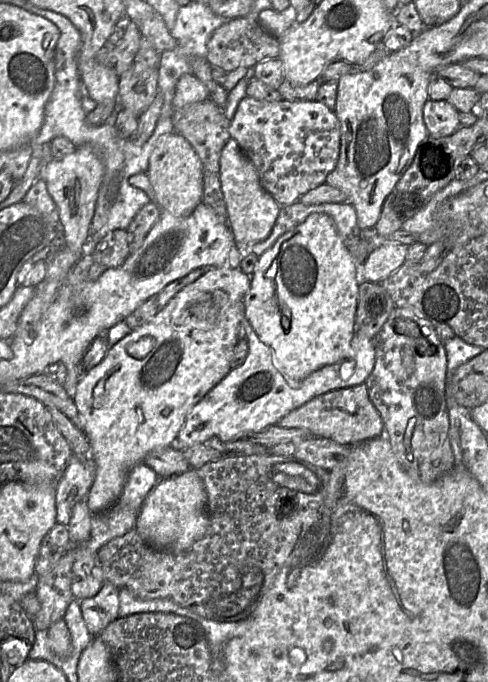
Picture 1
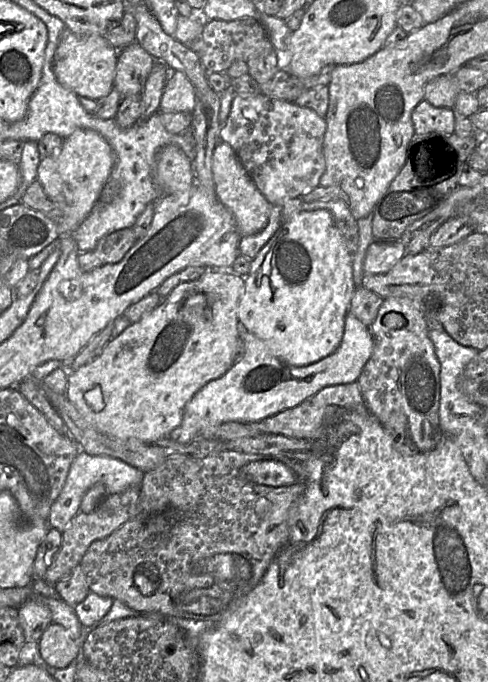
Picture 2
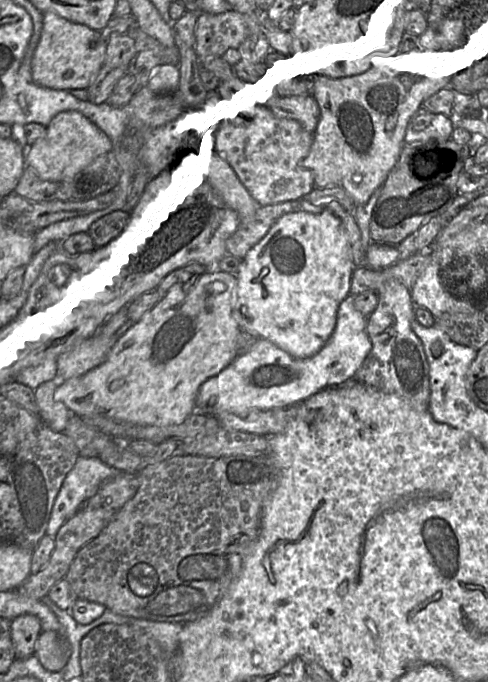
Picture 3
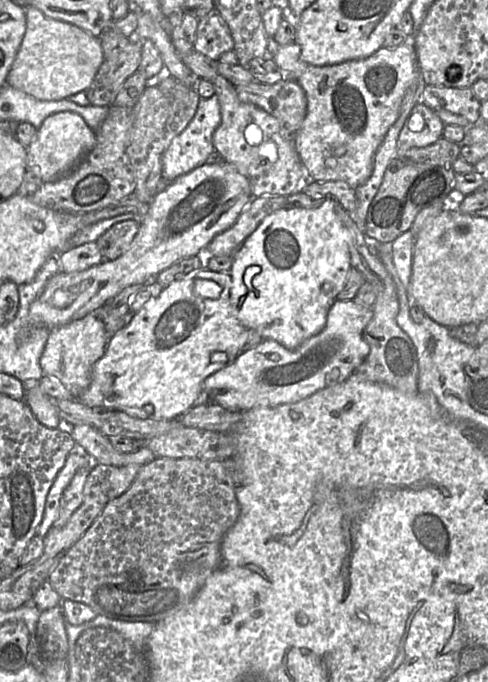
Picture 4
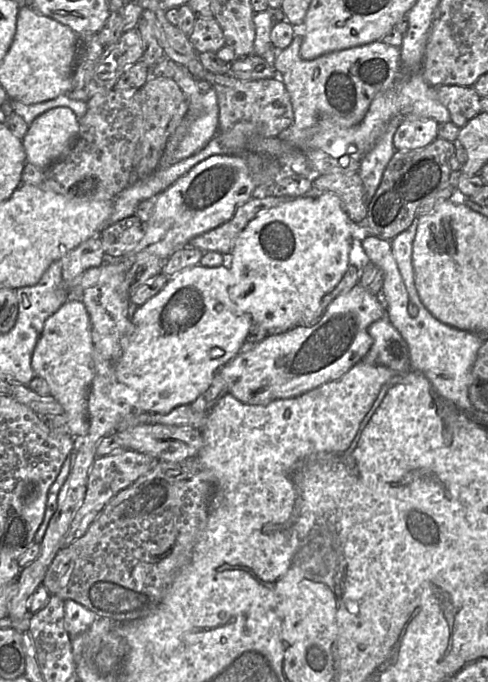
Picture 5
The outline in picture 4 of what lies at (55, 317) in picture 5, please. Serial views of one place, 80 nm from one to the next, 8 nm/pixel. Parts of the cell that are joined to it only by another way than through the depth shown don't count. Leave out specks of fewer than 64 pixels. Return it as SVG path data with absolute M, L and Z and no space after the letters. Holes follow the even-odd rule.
M88 314L81 319L50 330L40 357L43 376L59 379L67 390L74 396L78 396L89 386L92 367L105 354L111 337L106 332L104 323L95 314ZM80 424L68 427L75 442L87 451L93 462L113 466L129 464L144 466L156 459L154 453L147 447L126 453L117 451L109 437L90 425Z

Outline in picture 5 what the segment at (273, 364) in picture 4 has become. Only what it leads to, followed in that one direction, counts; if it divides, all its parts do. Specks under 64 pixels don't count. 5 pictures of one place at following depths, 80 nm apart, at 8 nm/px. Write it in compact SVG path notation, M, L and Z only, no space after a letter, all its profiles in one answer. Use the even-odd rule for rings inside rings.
M359 283L347 293L334 298L324 309L322 316L311 326L300 326L281 333L270 333L256 344L246 344L242 350L218 371L227 386L227 394L242 403L267 405L276 400L301 396L326 383L344 376L360 363L372 346L369 326L385 314L381 295L374 295Z

